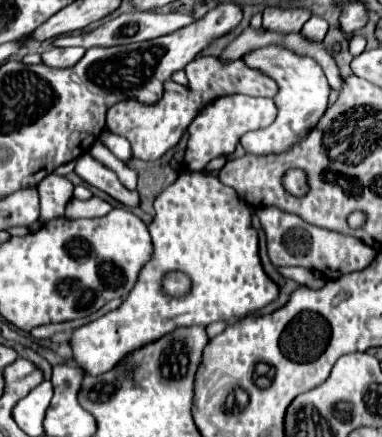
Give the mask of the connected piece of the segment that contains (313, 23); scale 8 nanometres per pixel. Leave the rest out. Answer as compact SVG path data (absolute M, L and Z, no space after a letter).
M311 16L311 18L303 24L301 34L303 34L303 38L307 38L307 40L311 40L311 42L323 42L327 30L329 30L329 24L327 24L323 18Z

